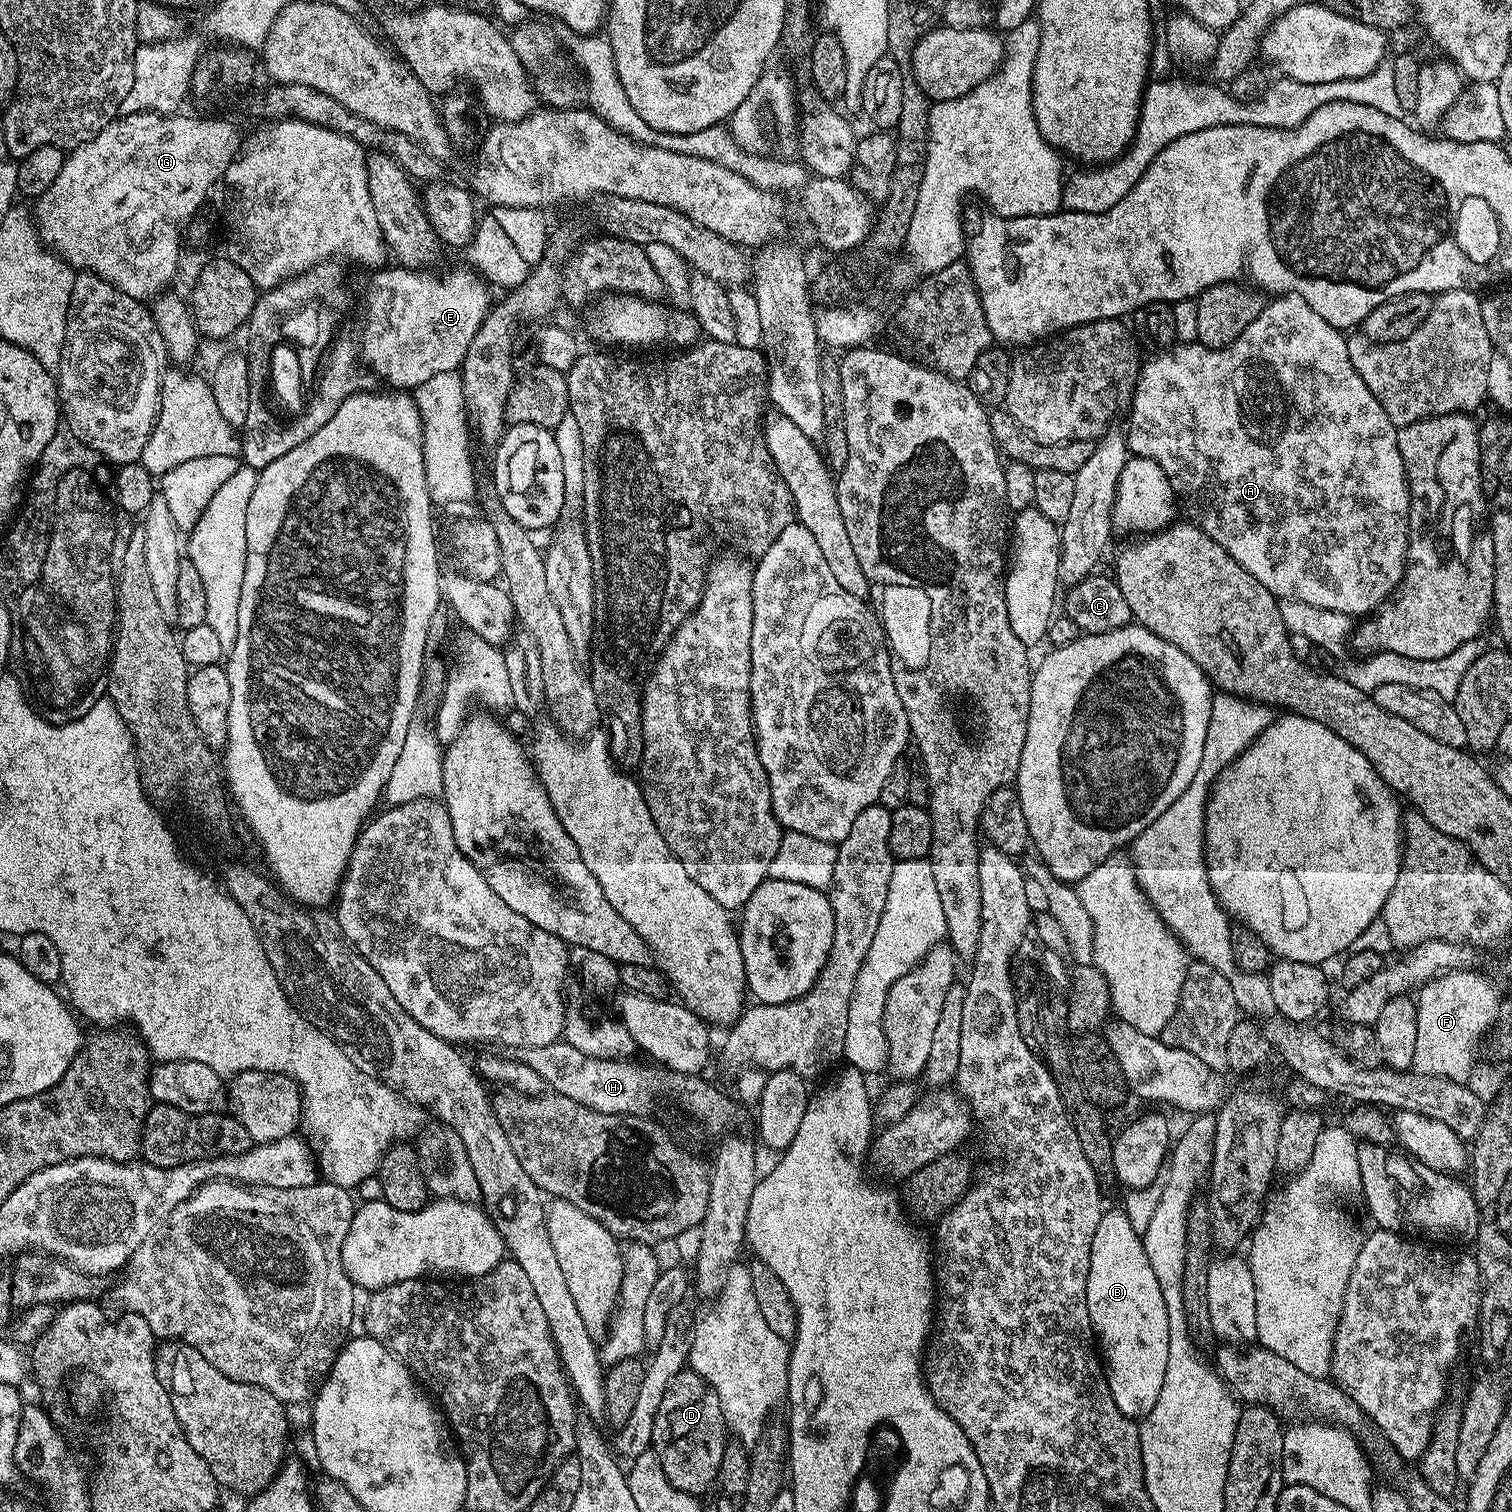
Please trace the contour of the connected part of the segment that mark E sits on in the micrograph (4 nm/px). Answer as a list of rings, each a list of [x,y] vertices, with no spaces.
[[[388,267],[373,271],[376,273],[372,276],[372,293],[368,296],[368,309],[364,312],[364,328],[372,332],[372,336],[359,338],[358,356],[372,367],[374,375],[393,384],[396,387],[393,389],[413,390],[439,371],[457,371],[463,365],[466,350],[490,309],[489,285],[475,271],[467,272],[464,268],[439,280],[436,276],[427,276],[429,273],[424,270]]]

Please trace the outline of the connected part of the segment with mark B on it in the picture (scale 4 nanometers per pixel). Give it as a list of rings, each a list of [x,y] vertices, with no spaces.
[[[1116,1206],[1103,1213],[1098,1222],[1098,1230],[1094,1230],[1094,1242],[1090,1250],[1090,1274],[1086,1282],[1086,1306],[1090,1314],[1090,1322],[1092,1323],[1093,1333],[1098,1337],[1098,1348],[1102,1353],[1103,1363],[1106,1365],[1106,1375],[1108,1385],[1110,1386],[1110,1394],[1114,1394],[1114,1402],[1118,1406],[1118,1410],[1122,1410],[1124,1416],[1133,1418],[1143,1418],[1150,1414],[1150,1410],[1154,1410],[1154,1402],[1158,1402],[1158,1394],[1162,1390],[1162,1382],[1166,1379],[1166,1362],[1169,1361],[1169,1319],[1166,1316],[1166,1303],[1162,1298],[1162,1289],[1158,1286],[1158,1277],[1154,1274],[1154,1266],[1150,1266],[1150,1258],[1146,1258],[1146,1250],[1144,1249],[1144,1241],[1141,1233],[1134,1230],[1134,1226],[1130,1226],[1130,1218],[1126,1218],[1123,1207]]]

